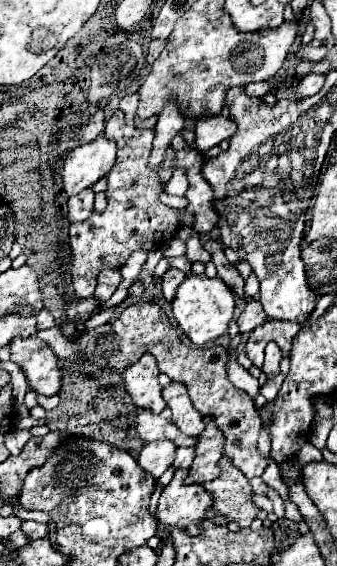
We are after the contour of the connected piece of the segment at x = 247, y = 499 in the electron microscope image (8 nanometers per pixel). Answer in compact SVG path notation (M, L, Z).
M228 457L220 459L220 467L222 475L214 481L204 483L204 489L208 489L208 493L214 497L212 509L230 519L236 519L240 527L250 527L258 515L258 507L252 501L254 491L250 487L250 481L244 477L244 473L240 473L240 469L234 467L232 459Z

